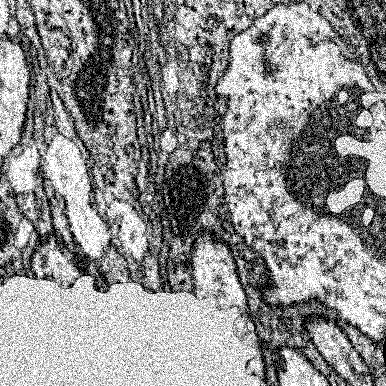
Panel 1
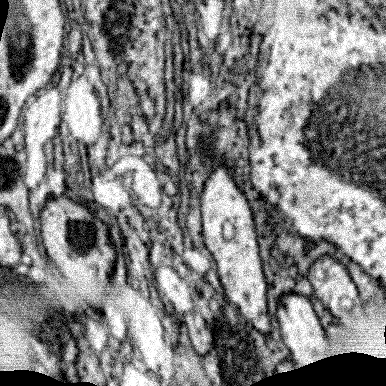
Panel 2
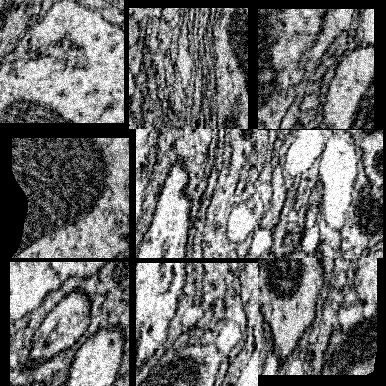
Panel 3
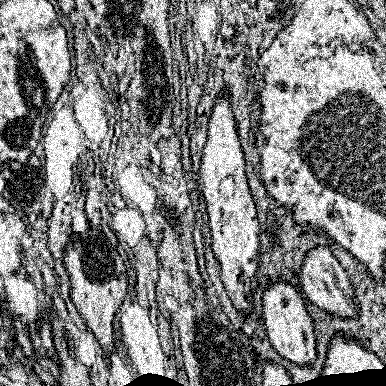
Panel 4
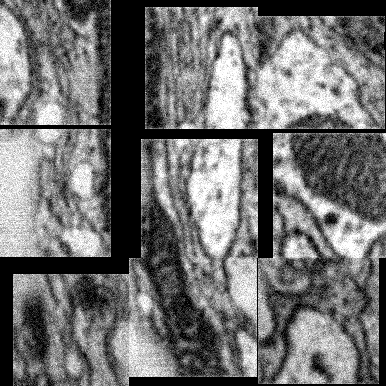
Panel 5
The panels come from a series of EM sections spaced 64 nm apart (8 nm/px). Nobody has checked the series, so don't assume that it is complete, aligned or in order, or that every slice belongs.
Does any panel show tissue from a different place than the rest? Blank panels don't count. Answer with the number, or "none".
none

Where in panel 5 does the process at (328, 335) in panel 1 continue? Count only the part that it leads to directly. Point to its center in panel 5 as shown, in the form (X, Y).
(285, 271)

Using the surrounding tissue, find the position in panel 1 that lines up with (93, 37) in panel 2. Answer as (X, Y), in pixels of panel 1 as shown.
(63, 95)

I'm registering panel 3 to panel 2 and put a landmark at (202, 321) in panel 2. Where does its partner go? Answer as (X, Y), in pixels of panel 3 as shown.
(199, 369)

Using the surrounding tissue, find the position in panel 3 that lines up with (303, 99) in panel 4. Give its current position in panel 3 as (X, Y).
(88, 114)

